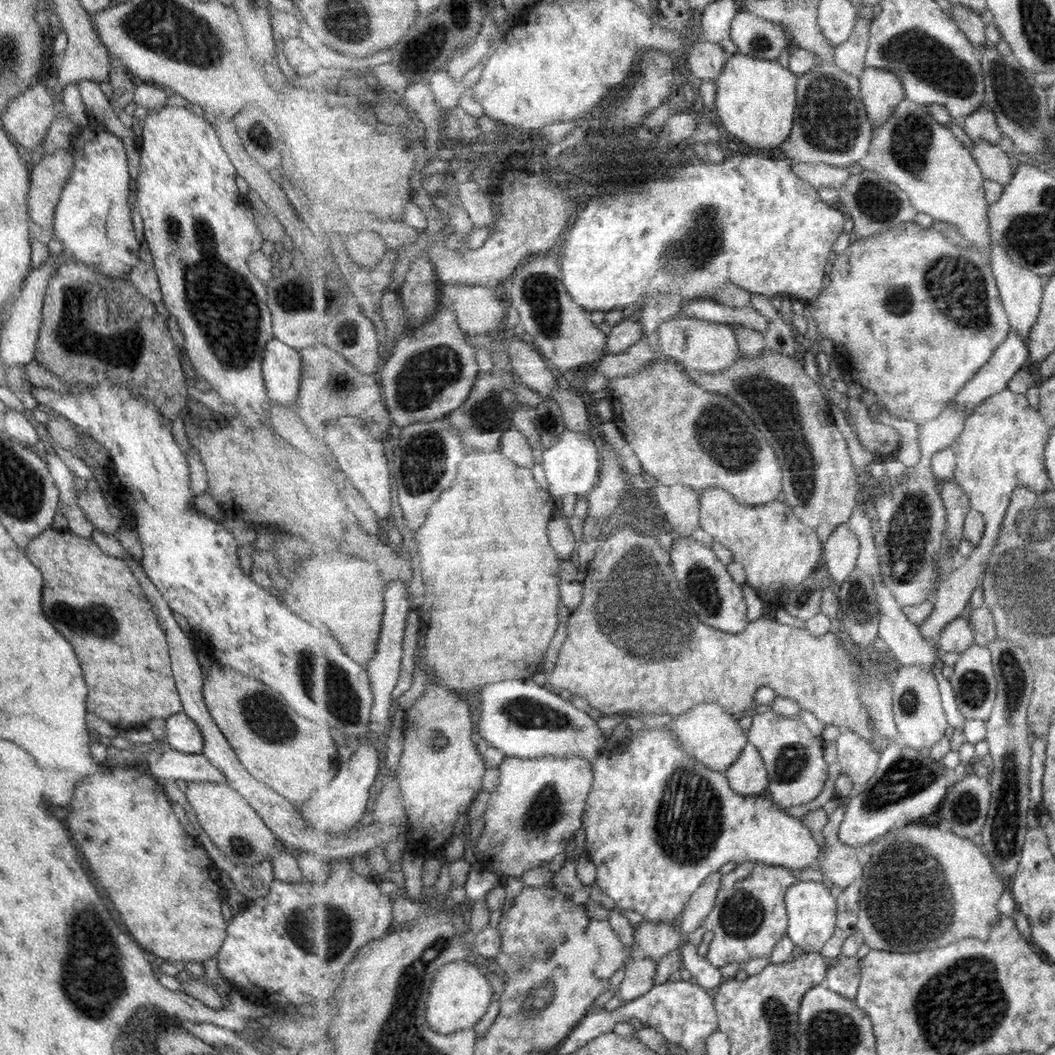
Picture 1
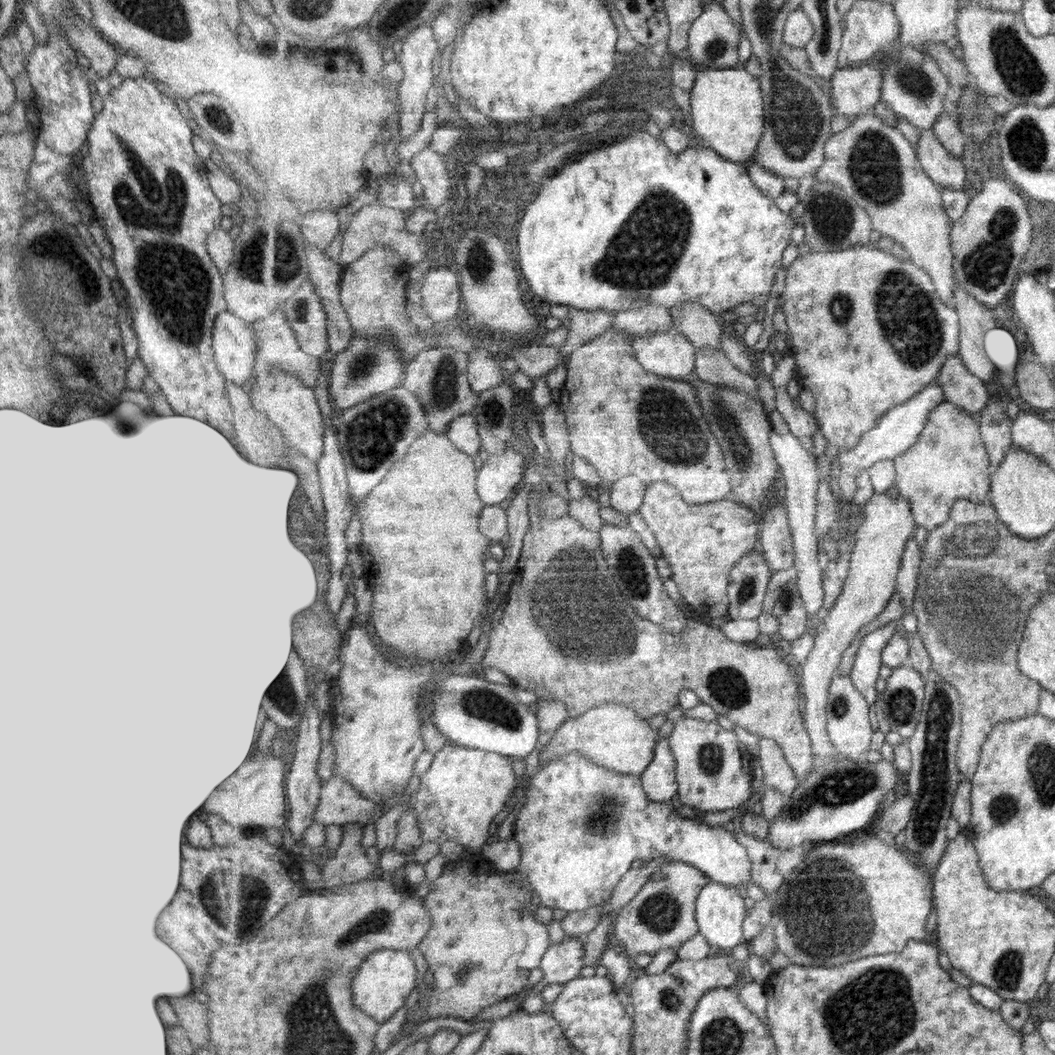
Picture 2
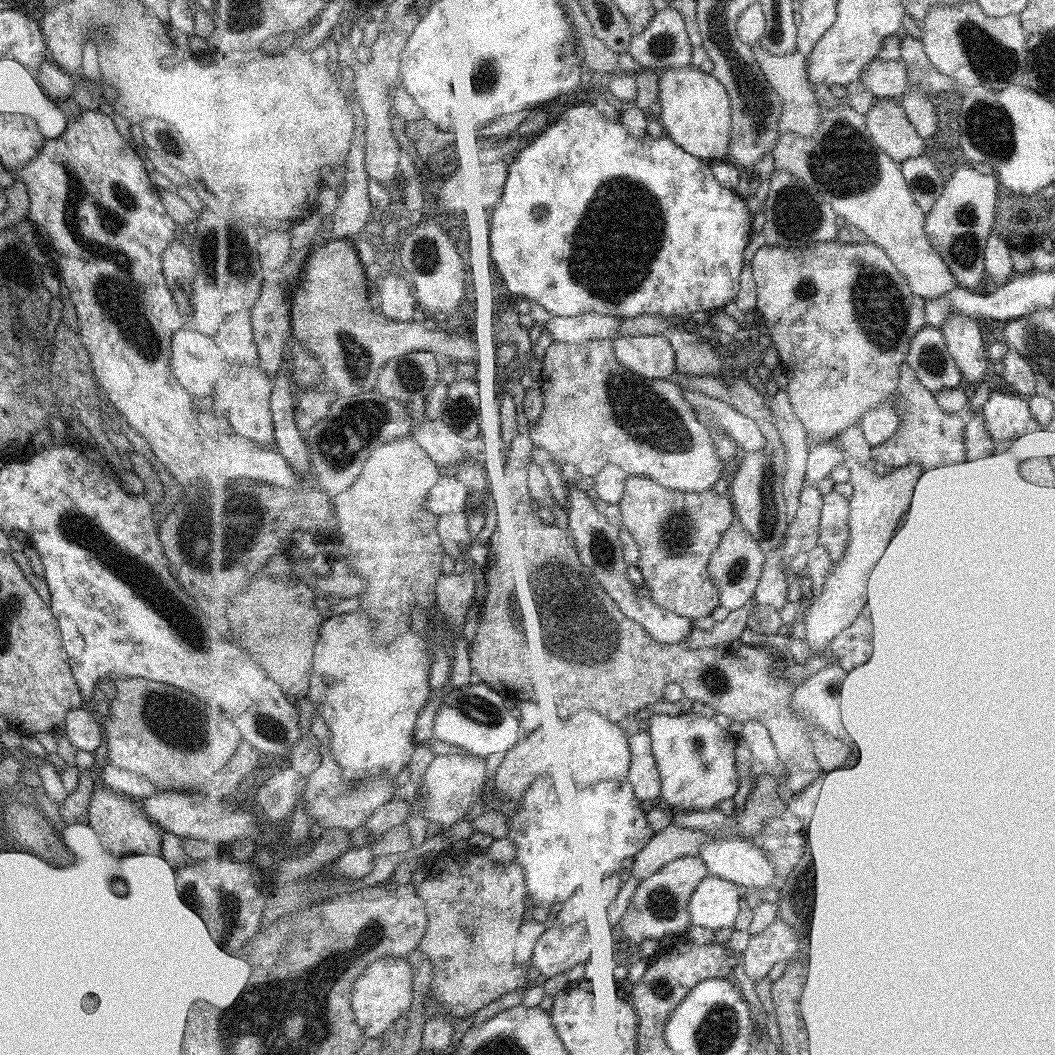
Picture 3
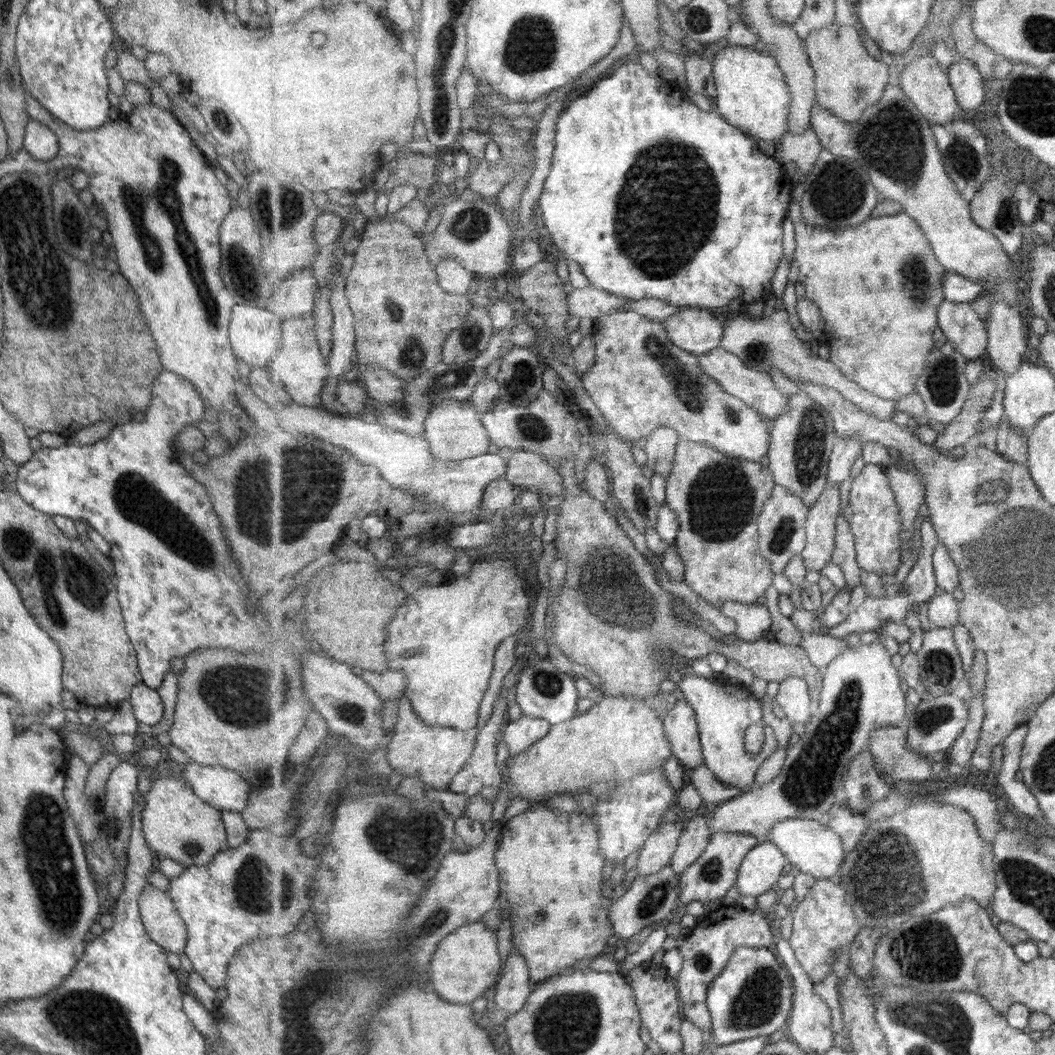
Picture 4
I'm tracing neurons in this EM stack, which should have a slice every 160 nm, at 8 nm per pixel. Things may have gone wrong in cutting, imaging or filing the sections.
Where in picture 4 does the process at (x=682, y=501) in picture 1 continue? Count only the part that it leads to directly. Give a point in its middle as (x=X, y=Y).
(x=662, y=444)

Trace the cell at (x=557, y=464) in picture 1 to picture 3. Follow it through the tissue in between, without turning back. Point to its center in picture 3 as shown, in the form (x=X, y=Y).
(x=449, y=496)

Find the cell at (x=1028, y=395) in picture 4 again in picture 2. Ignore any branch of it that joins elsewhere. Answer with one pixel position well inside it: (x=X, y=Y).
(x=1030, y=434)

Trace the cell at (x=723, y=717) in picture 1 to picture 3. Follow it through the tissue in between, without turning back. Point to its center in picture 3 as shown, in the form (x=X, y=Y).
(x=589, y=748)

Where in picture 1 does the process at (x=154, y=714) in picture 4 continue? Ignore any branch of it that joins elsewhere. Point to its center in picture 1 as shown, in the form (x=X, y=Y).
(x=183, y=735)

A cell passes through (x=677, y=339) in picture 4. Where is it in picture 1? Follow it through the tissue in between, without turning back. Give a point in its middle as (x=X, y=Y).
(x=703, y=346)

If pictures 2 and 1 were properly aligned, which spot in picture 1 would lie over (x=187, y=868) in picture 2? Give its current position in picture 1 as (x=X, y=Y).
(x=272, y=896)

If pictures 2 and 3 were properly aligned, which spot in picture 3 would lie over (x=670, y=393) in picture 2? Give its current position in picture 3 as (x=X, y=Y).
(x=640, y=388)

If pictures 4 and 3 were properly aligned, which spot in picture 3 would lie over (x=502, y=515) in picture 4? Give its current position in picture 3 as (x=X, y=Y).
(x=448, y=543)

